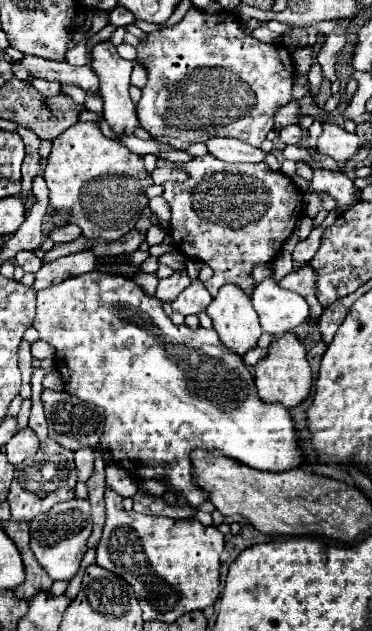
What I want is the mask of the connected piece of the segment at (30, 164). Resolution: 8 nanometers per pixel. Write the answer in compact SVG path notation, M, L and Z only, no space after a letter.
M18 127L18 135L24 139L26 145L26 157L24 157L24 167L22 167L22 199L26 209L30 211L30 201L28 201L28 191L32 189L32 179L38 175L40 171L40 155L38 155L38 147L40 147L40 139L36 139L36 135L32 135L30 129L26 127Z

